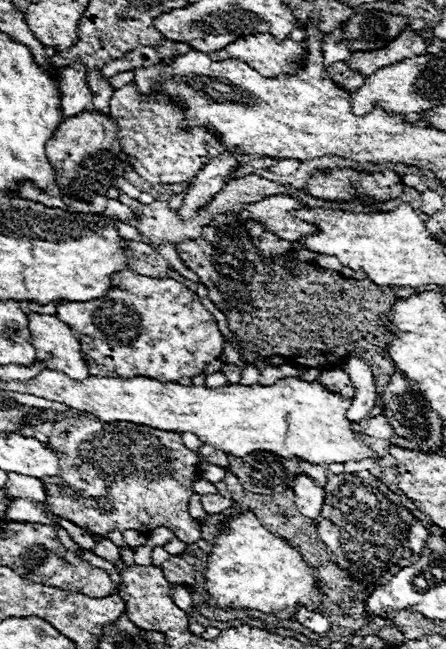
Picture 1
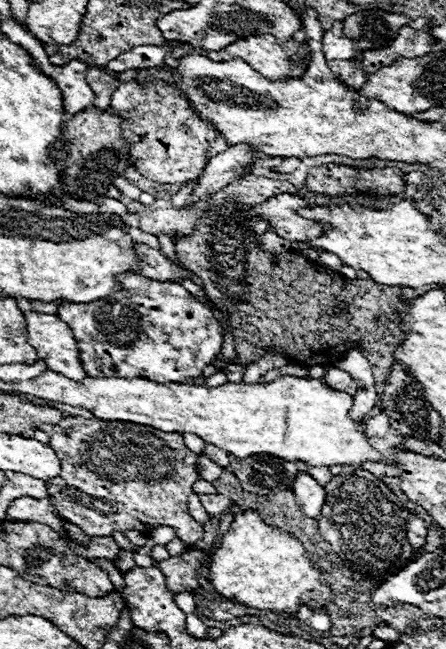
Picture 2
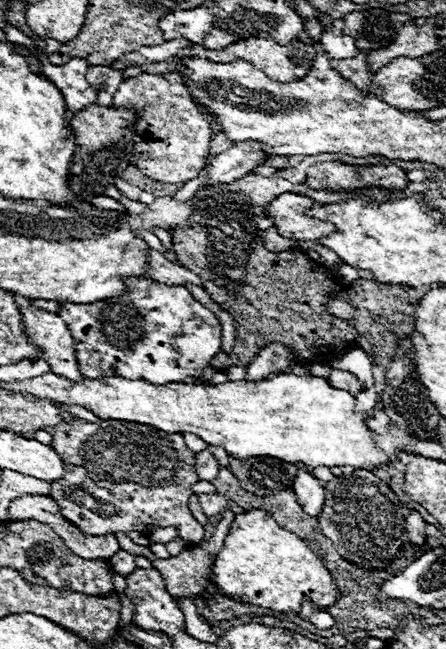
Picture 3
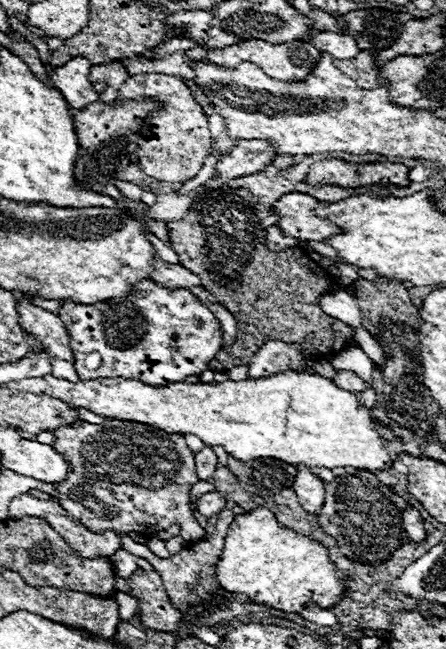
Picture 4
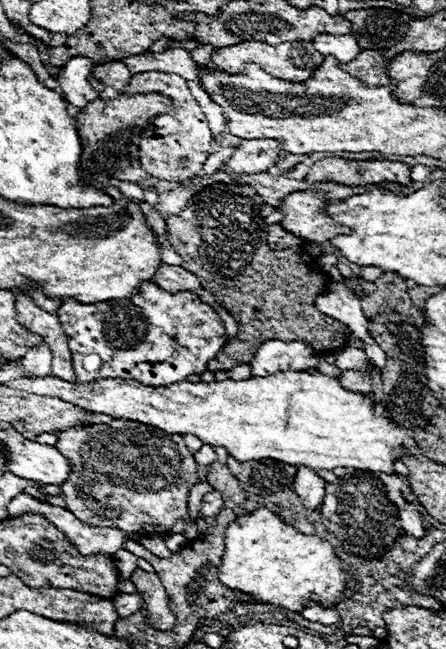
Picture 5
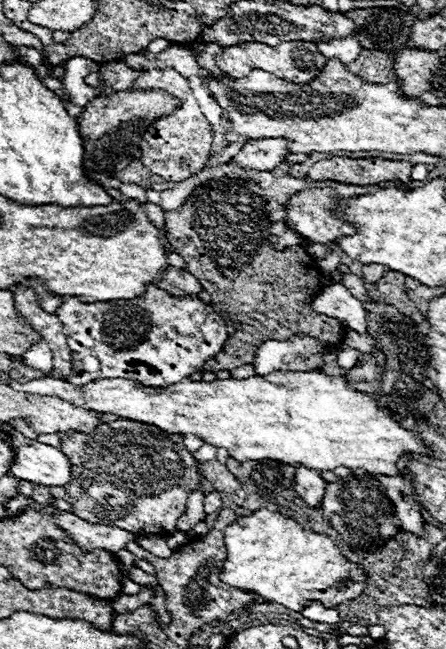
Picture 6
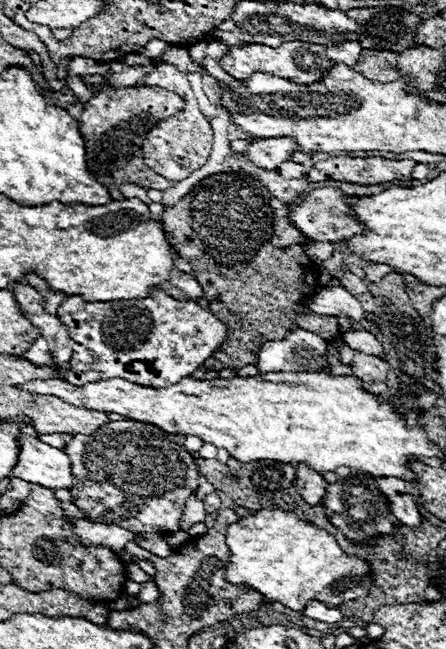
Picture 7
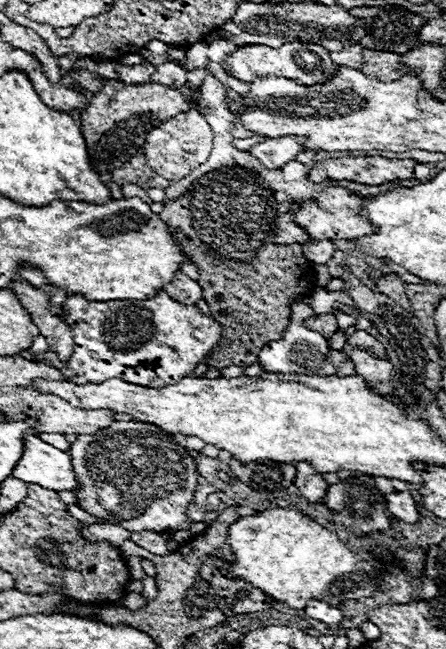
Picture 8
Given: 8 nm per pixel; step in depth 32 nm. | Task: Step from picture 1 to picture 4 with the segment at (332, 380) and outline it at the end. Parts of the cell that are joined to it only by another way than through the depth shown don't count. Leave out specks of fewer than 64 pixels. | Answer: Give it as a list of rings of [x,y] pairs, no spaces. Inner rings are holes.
[[[338,372],[334,376],[334,382],[340,386],[340,388],[346,388],[346,390],[352,390],[356,392],[358,388],[358,376],[354,372]]]

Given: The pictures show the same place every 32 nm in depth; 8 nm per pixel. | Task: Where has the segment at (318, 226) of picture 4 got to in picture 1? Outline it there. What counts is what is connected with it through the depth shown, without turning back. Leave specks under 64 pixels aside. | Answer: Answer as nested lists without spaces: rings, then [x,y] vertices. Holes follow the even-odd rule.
[[[278,194],[278,196],[270,196],[262,202],[244,206],[250,212],[250,218],[256,222],[262,222],[270,232],[274,232],[276,236],[296,242],[298,238],[304,236],[312,236],[318,232],[318,228],[306,220],[294,218],[290,212],[302,208],[302,200],[292,198],[288,194]]]

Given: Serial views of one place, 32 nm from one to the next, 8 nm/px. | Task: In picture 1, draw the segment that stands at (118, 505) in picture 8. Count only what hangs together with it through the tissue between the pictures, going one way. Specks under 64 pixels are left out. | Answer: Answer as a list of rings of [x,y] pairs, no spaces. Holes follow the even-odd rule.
[[[78,416],[54,422],[48,444],[70,444],[70,480],[60,476],[42,478],[46,486],[46,502],[56,516],[86,528],[90,534],[106,534],[110,530],[138,530],[146,534],[158,526],[166,526],[186,544],[200,540],[200,524],[188,514],[188,500],[194,494],[192,484],[198,478],[198,454],[182,444],[180,434],[166,434],[164,430],[126,422],[102,424],[94,418]]]

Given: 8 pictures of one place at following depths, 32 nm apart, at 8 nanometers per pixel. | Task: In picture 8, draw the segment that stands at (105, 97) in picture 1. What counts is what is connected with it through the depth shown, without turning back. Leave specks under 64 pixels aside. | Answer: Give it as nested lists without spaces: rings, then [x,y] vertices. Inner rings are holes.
[[[136,64],[136,66],[118,66],[118,80],[130,82],[130,84],[140,84],[146,82],[146,78],[152,76],[156,66],[152,64]]]

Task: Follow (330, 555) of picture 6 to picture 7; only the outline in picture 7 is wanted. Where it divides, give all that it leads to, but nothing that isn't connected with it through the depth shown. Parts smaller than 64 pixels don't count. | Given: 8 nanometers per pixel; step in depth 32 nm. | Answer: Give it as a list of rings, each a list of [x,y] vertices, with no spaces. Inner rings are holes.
[[[280,508],[258,510],[252,516],[240,518],[226,530],[226,544],[232,552],[226,566],[226,580],[248,584],[270,602],[282,602],[300,612],[308,600],[340,606],[346,600],[368,596],[370,566],[358,556],[348,556],[330,532],[300,520],[294,512]]]

